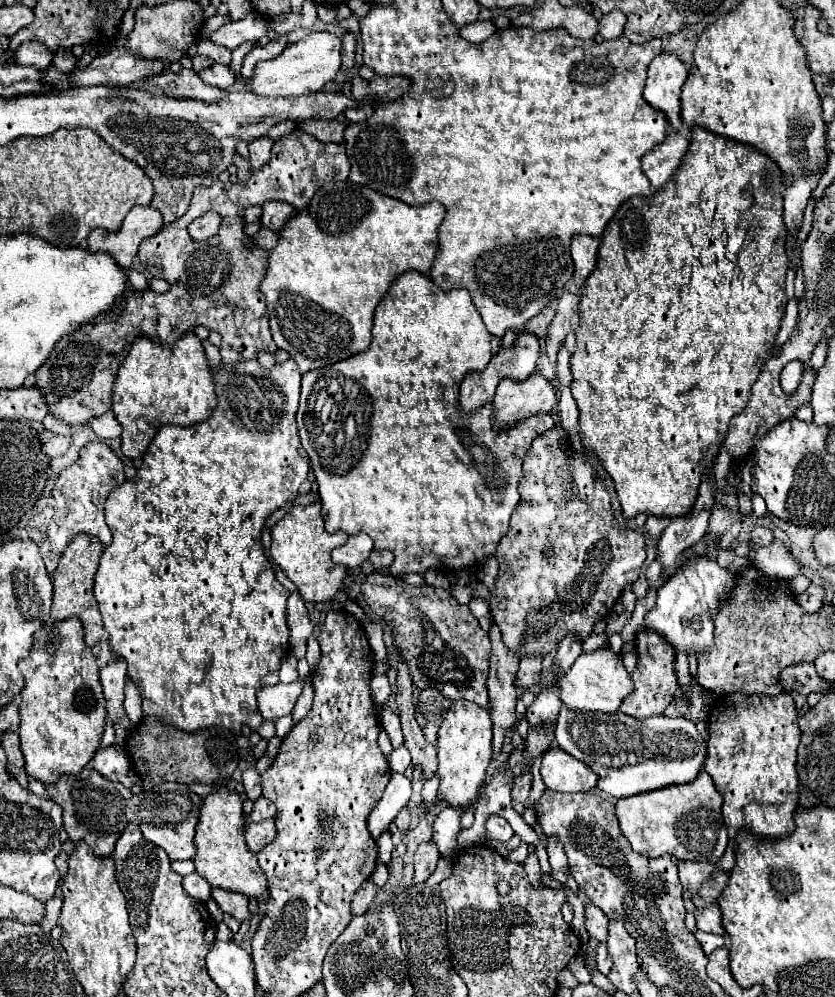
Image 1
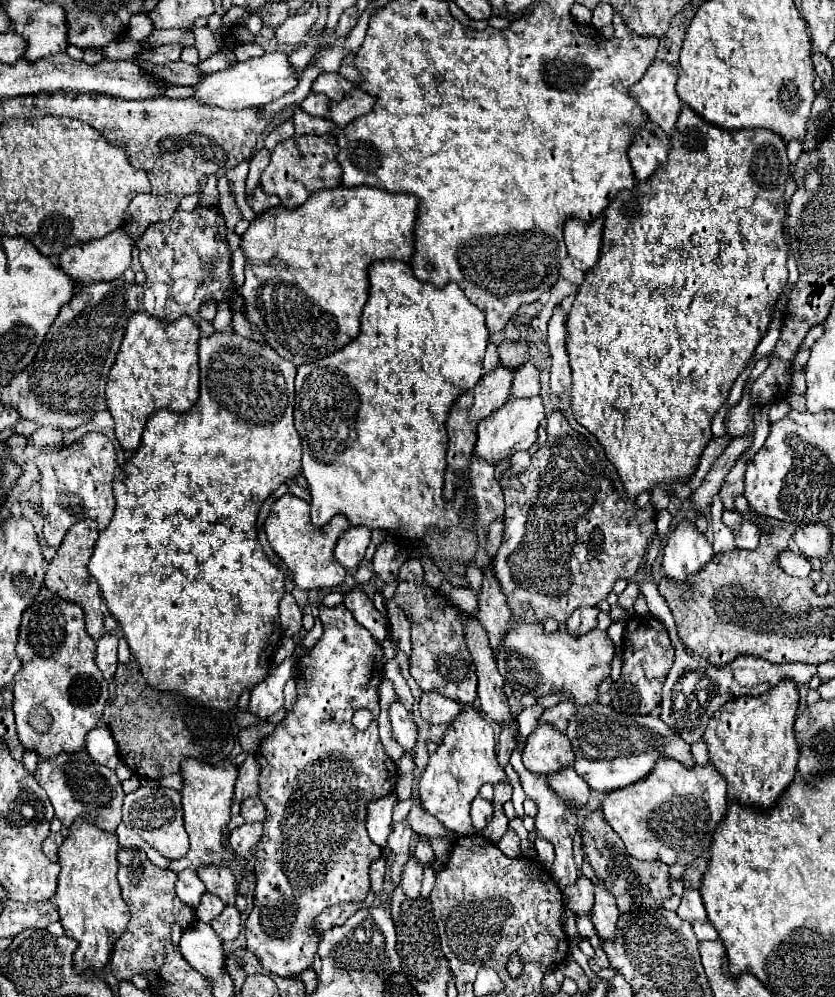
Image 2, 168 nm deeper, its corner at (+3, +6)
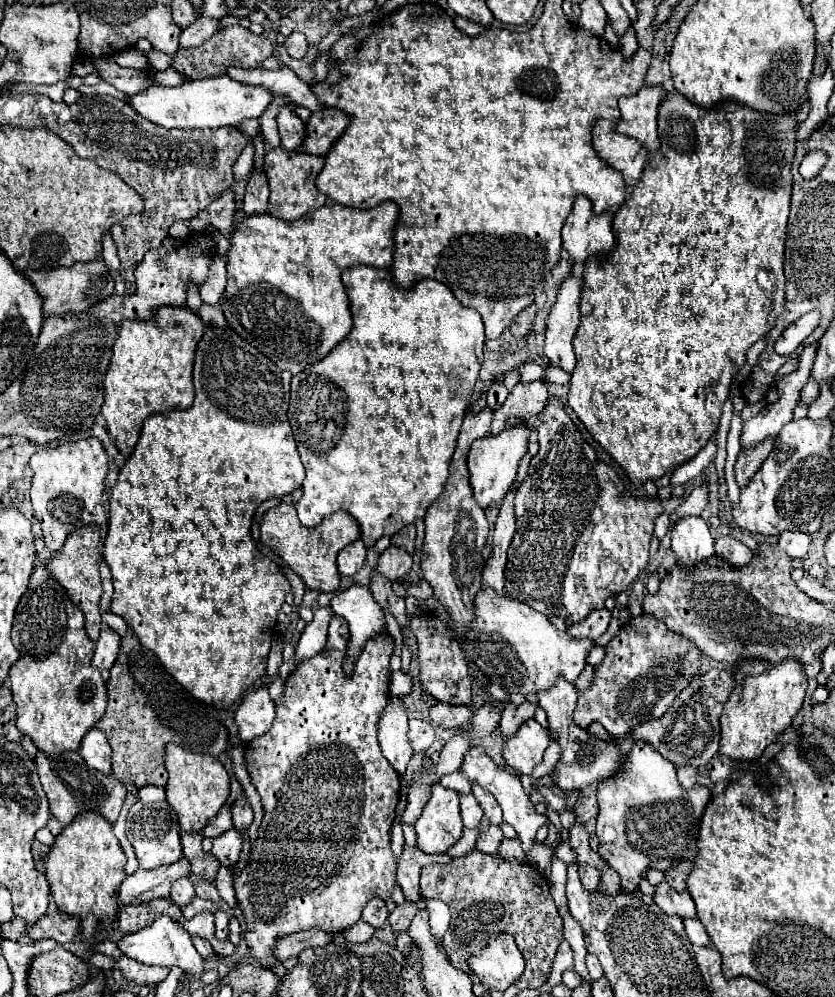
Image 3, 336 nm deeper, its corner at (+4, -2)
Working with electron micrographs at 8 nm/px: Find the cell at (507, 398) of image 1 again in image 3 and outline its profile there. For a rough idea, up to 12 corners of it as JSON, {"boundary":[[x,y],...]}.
{"boundary":[[526,425],[478,439],[466,455],[474,501],[500,503],[528,451]]}

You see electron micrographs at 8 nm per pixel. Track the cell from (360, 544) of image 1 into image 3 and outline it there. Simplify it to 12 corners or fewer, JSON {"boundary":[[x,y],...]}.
{"boundary":[[358,539],[338,553],[338,573],[354,575],[366,559]]}

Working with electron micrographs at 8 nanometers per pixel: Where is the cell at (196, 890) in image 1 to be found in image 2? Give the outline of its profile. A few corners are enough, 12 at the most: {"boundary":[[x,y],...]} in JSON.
{"boundary":[[185,869],[177,879],[177,897],[197,907],[205,885],[197,871]]}

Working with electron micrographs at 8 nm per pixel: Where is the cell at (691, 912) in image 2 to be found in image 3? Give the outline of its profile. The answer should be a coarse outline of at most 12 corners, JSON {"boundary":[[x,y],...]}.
{"boundary":[[656,885],[654,903],[666,915],[696,917],[688,891]]}

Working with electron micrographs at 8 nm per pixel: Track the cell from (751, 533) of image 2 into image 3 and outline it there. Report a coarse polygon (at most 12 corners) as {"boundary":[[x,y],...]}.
{"boundary":[[716,539],[716,555],[734,567],[744,567],[752,551],[740,539]]}

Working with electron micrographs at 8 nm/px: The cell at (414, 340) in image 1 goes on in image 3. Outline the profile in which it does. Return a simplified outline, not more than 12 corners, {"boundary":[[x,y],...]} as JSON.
{"boundary":[[342,271],[352,331],[292,377],[304,527],[372,547],[448,478],[484,325]]}

